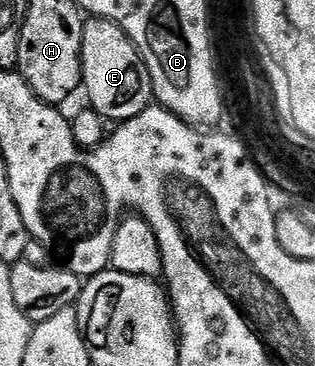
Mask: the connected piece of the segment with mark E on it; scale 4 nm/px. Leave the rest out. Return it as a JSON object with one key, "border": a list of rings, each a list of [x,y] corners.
{"border":[[[90,18],[83,26],[82,46],[82,83],[81,87],[90,99],[89,107],[94,109],[102,117],[103,121],[125,122],[136,118],[145,108],[151,107],[154,100],[154,83],[146,63],[142,61],[142,55],[138,47],[128,38],[128,34],[119,24],[113,24],[111,20],[99,20]]]}

